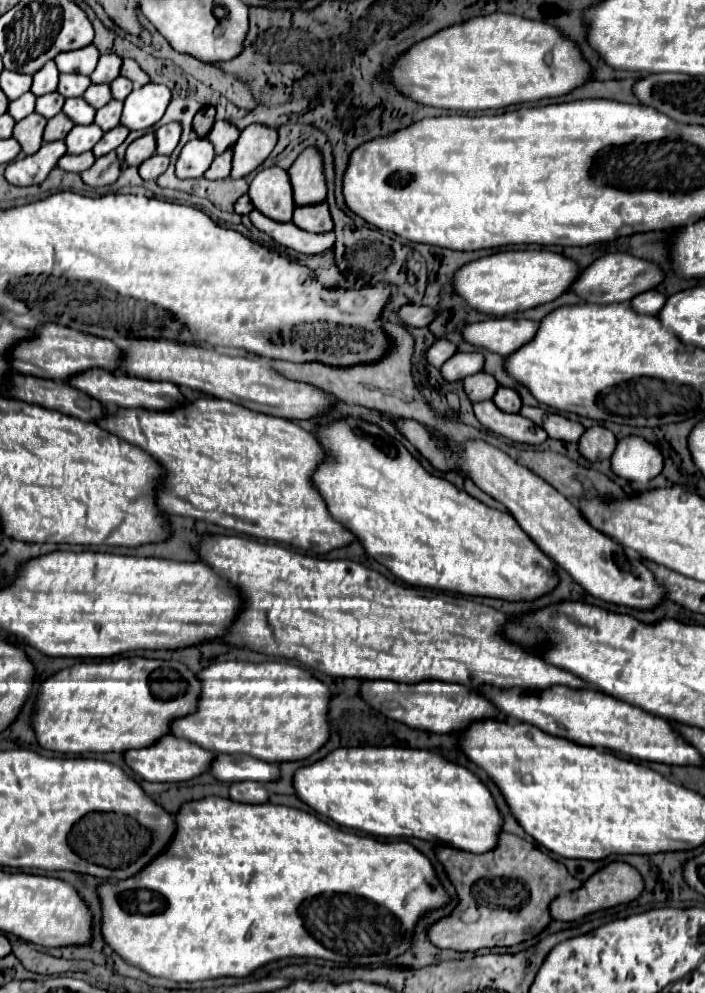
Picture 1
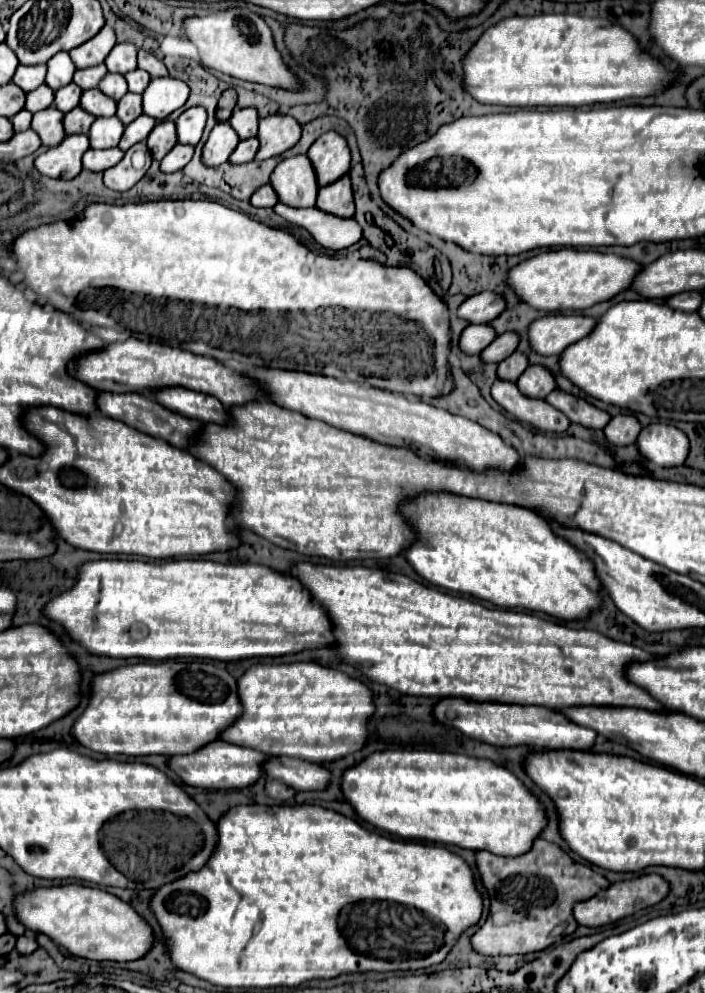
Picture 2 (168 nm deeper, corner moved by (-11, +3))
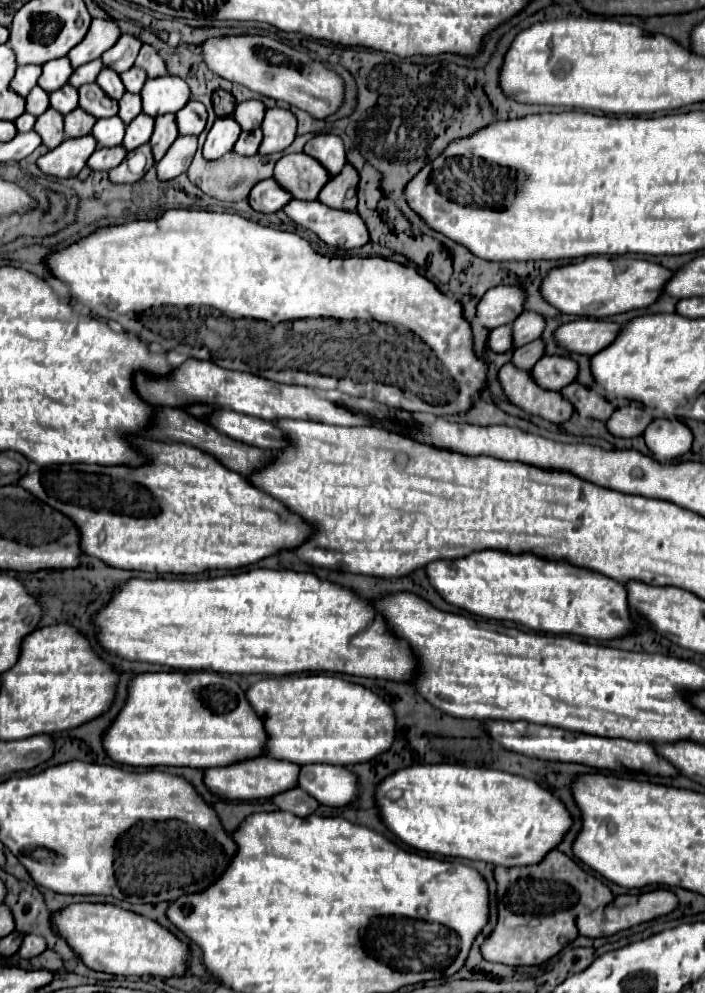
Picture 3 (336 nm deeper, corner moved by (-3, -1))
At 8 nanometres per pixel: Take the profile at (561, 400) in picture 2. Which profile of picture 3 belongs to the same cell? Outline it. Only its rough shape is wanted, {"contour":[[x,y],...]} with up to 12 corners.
{"contour":[[579,382],[561,394],[583,416],[609,420],[615,404]]}

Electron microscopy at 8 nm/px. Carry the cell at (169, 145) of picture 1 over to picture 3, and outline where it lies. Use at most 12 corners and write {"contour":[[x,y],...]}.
{"contour":[[197,100],[177,112],[179,134],[199,136],[207,110]]}

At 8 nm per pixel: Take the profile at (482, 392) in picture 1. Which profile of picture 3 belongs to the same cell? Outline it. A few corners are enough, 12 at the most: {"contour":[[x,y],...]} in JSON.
{"contour":[[541,338],[513,352],[513,364],[531,370],[545,354]]}

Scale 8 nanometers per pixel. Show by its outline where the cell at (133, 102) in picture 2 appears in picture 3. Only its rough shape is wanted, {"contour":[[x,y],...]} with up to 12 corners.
{"contour":[[125,92],[119,116],[129,124],[141,114],[141,96]]}

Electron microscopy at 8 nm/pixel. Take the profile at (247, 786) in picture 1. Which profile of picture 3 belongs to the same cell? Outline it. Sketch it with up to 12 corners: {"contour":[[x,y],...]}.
{"contour":[[301,788],[277,794],[273,802],[303,818],[315,814],[319,802]]}

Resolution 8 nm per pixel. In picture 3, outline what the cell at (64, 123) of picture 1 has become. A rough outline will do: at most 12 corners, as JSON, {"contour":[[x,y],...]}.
{"contour":[[83,108],[65,116],[67,138],[91,134],[95,116]]}

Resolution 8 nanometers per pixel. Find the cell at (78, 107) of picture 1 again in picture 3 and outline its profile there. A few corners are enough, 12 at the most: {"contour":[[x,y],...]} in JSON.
{"contour":[[99,84],[79,88],[79,106],[109,118],[119,106]]}

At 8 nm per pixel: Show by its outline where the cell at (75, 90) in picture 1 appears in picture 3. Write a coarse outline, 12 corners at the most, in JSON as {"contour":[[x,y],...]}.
{"contour":[[95,58],[71,74],[69,84],[79,88],[95,82],[101,58]]}

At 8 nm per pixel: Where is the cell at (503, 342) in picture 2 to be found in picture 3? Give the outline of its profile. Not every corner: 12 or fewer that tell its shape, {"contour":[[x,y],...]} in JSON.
{"contour":[[523,312],[513,322],[515,348],[539,338],[545,318],[539,312]]}

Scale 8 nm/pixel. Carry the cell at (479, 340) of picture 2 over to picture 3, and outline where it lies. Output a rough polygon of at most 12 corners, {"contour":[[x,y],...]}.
{"contour":[[511,324],[489,334],[493,352],[513,352]]}

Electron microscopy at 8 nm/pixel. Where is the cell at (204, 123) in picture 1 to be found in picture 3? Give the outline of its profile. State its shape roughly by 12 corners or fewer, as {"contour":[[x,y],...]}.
{"contour":[[221,90],[213,94],[217,116],[231,116],[235,98]]}

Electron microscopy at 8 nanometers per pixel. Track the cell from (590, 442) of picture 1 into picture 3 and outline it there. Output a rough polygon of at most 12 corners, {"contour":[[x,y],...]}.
{"contour":[[629,404],[607,420],[609,432],[633,438],[651,422],[647,410]]}

